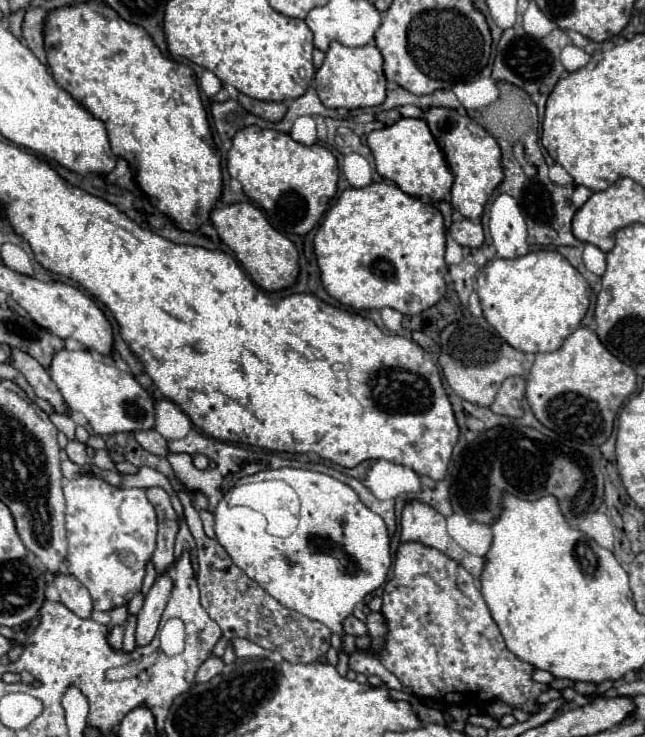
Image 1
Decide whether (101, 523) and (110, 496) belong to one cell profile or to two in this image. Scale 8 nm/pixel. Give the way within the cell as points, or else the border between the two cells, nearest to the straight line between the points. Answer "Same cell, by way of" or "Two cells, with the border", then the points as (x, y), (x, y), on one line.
Same cell, by way of (99, 508)

